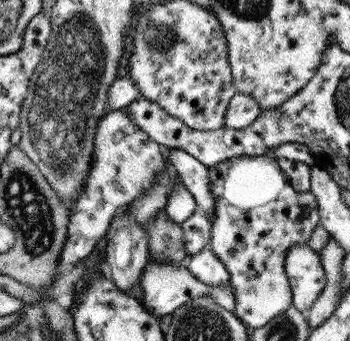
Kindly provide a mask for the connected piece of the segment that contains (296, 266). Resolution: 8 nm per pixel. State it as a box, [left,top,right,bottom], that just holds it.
[284,242,327,314]

